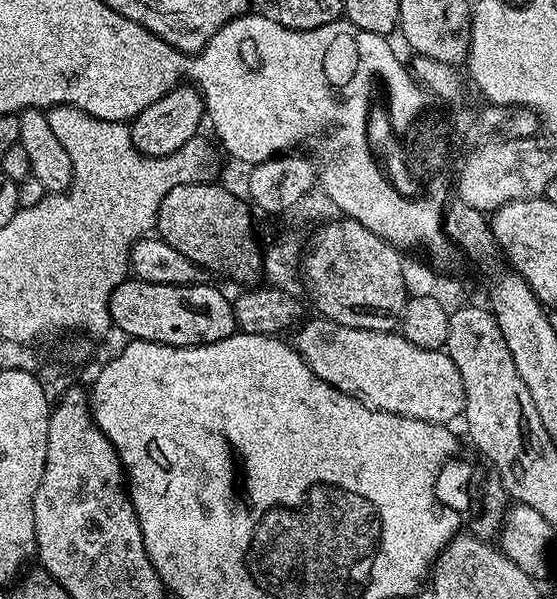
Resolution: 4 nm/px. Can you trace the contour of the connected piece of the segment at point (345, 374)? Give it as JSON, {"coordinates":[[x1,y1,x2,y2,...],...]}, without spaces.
{"coordinates":[[315,317,299,328,300,336,294,339,294,346,308,363,308,368,322,381,340,391,359,396,365,403,378,411,389,411,407,419,421,419,427,423,451,424,464,414,464,382,458,373,458,365,448,356,447,350,431,351,414,345,403,334,391,335,381,329,347,327,333,319]]}

